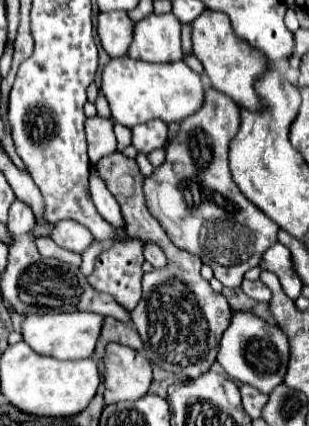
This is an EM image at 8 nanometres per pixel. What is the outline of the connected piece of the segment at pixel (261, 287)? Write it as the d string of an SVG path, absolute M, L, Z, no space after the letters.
M244 279L244 281L242 281L242 291L244 291L248 297L256 299L256 301L270 301L270 297L272 297L270 289L268 289L260 279L258 279L258 281L248 281L248 279Z

